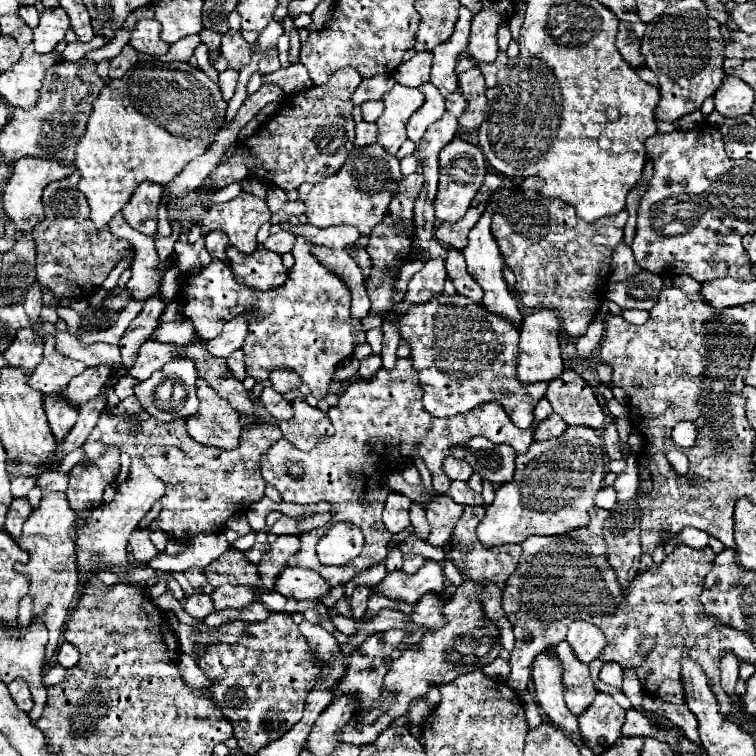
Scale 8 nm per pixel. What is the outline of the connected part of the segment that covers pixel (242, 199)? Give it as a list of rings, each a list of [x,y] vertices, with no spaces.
[[[242,191],[236,199],[214,205],[202,219],[200,229],[204,237],[216,229],[224,231],[230,239],[230,245],[248,255],[256,251],[256,233],[262,223],[270,221],[270,215],[272,213],[262,199]]]

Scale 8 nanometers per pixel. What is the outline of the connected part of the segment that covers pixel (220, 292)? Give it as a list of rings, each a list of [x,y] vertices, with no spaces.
[[[304,237],[296,239],[292,255],[296,263],[288,273],[288,281],[272,291],[252,291],[236,283],[232,269],[216,259],[194,275],[180,275],[182,311],[184,317],[194,323],[200,339],[214,339],[222,333],[224,323],[236,315],[252,313],[242,347],[248,375],[262,381],[268,379],[270,371],[288,367],[298,373],[316,399],[324,399],[334,379],[336,365],[350,357],[356,345],[366,343],[366,335],[360,319],[350,315],[350,289],[336,273],[318,263]]]

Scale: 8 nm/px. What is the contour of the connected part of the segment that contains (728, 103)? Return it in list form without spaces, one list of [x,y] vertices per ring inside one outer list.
[[[726,75],[722,87],[714,95],[714,107],[724,117],[738,117],[750,113],[754,105],[754,91],[738,77]]]

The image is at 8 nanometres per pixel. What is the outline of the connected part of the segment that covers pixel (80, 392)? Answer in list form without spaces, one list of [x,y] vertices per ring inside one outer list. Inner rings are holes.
[[[96,365],[96,367],[88,367],[80,375],[76,375],[66,387],[72,403],[82,405],[88,399],[96,397],[102,391],[104,383],[108,381],[110,373],[112,373],[110,365]]]

